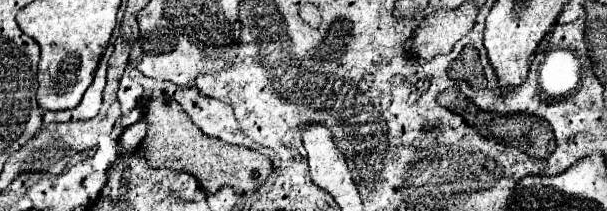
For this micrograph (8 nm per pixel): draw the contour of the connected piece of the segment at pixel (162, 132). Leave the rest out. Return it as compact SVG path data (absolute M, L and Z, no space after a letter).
M157 97L153 101L145 103L145 119L149 123L147 135L141 141L139 151L147 157L151 167L171 167L171 169L181 169L191 173L199 185L207 191L207 193L215 193L217 189L221 189L223 185L231 185L235 189L235 193L239 195L251 195L271 173L271 163L265 155L251 151L247 147L237 147L237 145L229 145L223 143L221 139L211 139L209 135L203 135L199 131L199 127L195 127L195 123L191 123L191 119L187 119L187 113L179 107L179 103L175 103L169 97Z

